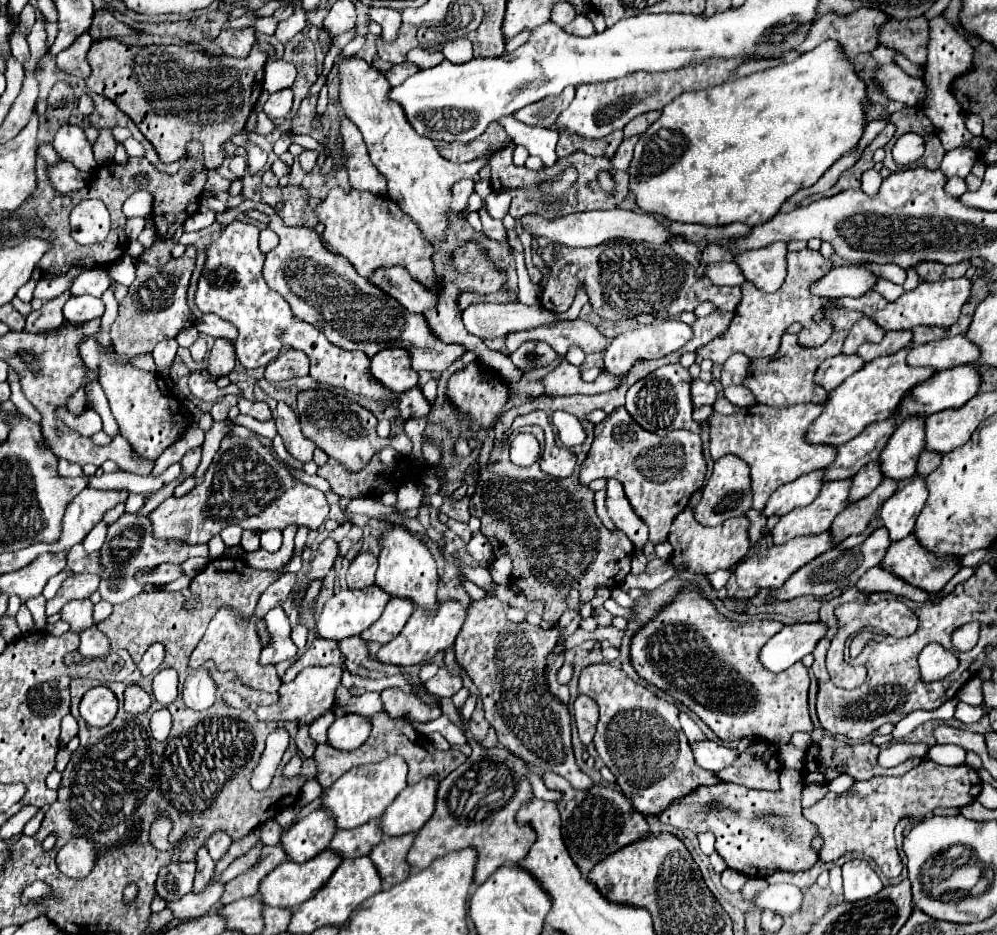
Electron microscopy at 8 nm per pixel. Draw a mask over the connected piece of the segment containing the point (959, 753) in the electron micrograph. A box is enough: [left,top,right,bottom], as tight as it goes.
[927,744,966,766]

